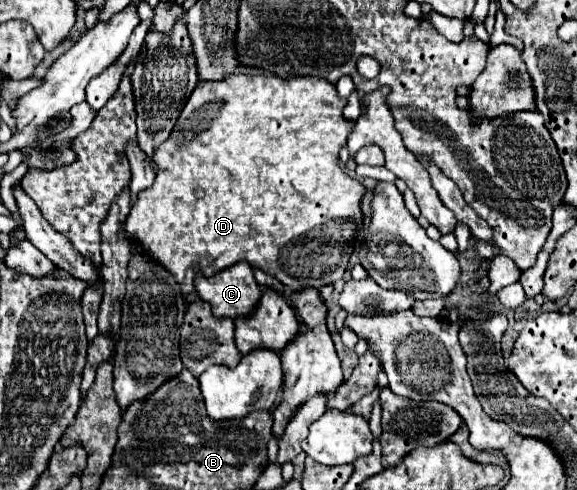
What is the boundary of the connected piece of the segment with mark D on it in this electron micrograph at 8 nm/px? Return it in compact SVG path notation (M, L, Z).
M231 75L221 81L203 81L197 89L191 93L181 117L177 119L177 125L171 133L171 137L155 151L155 161L159 165L155 183L139 193L137 205L131 209L129 217L125 219L125 231L127 237L137 237L143 245L143 249L163 263L181 283L183 295L187 297L193 293L193 279L195 273L201 269L205 275L213 275L237 261L249 261L253 267L263 269L269 275L275 275L283 285L287 285L293 291L299 291L303 287L323 287L333 285L339 281L349 265L349 257L355 247L355 233L363 229L363 213L361 213L361 199L365 195L365 187L343 173L339 165L339 151L347 143L349 133L355 127L355 121L349 121L343 117L343 109L347 105L347 99L337 97L337 89L333 83L321 79L321 77L277 77L277 75Z

